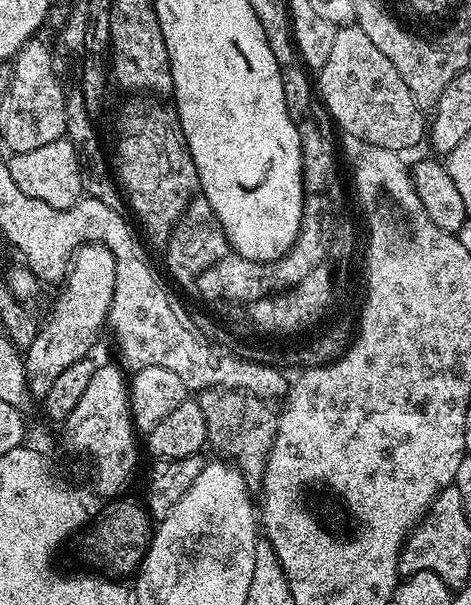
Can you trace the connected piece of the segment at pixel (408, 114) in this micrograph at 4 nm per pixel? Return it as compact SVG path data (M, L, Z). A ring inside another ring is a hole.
M358 25L340 26L333 37L329 61L318 68L317 95L334 126L340 132L360 139L360 144L407 153L425 139L425 119L409 85L397 73L393 61L365 37Z

